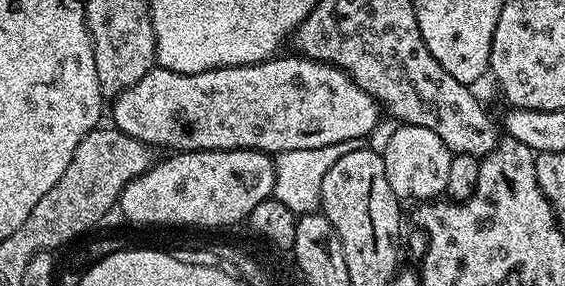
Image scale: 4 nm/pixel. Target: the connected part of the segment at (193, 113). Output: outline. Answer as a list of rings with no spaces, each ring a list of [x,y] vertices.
[[[291,53],[285,59],[281,57],[273,57],[264,60],[263,63],[251,63],[250,65],[242,65],[241,67],[219,67],[218,69],[210,69],[206,73],[174,73],[170,69],[159,65],[152,68],[150,73],[146,73],[146,77],[142,77],[142,81],[138,81],[134,85],[130,85],[130,89],[126,89],[121,95],[111,100],[112,119],[116,130],[129,135],[131,139],[137,139],[148,144],[153,149],[159,147],[172,147],[173,152],[181,151],[233,151],[234,149],[242,149],[243,151],[267,151],[269,155],[275,157],[281,151],[289,151],[290,149],[322,149],[322,145],[338,145],[342,141],[350,141],[351,139],[363,140],[364,135],[368,135],[376,127],[376,122],[382,116],[382,108],[376,102],[374,97],[370,97],[370,93],[366,93],[351,79],[345,71],[338,69],[329,63],[319,63],[317,59],[306,59],[299,54]]]

